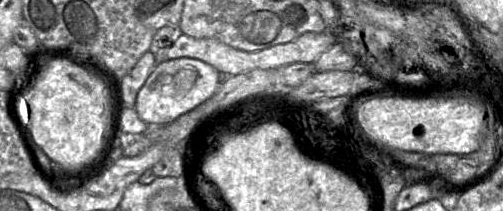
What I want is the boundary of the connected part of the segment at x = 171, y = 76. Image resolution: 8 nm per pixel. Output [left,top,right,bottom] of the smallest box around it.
[135,57,222,125]

